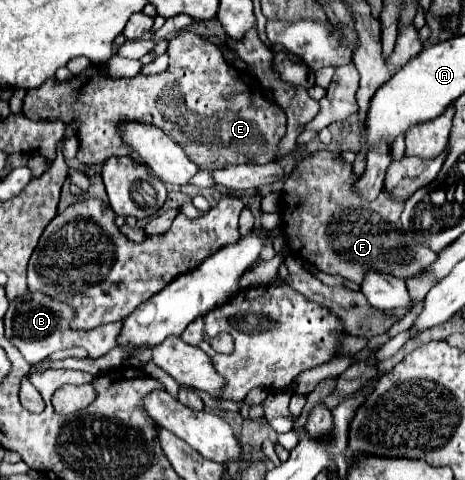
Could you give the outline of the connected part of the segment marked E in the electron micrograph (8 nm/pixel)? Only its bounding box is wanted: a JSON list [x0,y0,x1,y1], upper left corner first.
[25,32,285,168]

